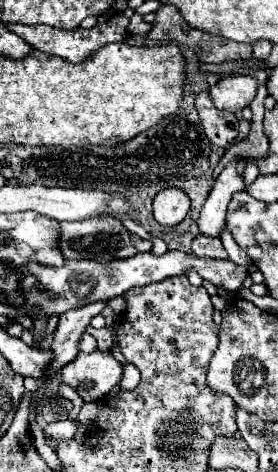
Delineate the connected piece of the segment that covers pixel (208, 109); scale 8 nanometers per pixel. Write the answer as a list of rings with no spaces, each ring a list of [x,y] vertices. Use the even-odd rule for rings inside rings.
[[[200,92],[196,96],[196,110],[198,110],[200,122],[204,126],[204,134],[208,136],[208,140],[214,146],[224,148],[224,146],[228,146],[236,140],[236,136],[238,136],[238,118],[236,118],[236,114],[232,116],[226,110],[218,110],[208,92]],[[232,122],[234,122],[234,134],[230,134],[232,132]]]

